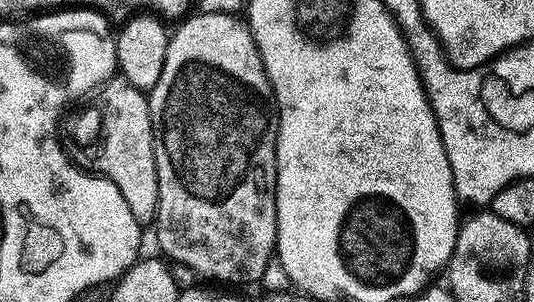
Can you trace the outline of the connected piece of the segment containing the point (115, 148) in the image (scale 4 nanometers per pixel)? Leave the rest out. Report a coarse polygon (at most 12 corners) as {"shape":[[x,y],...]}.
{"shape":[[114,73],[99,91],[95,172],[138,223],[159,205],[149,96]]}

